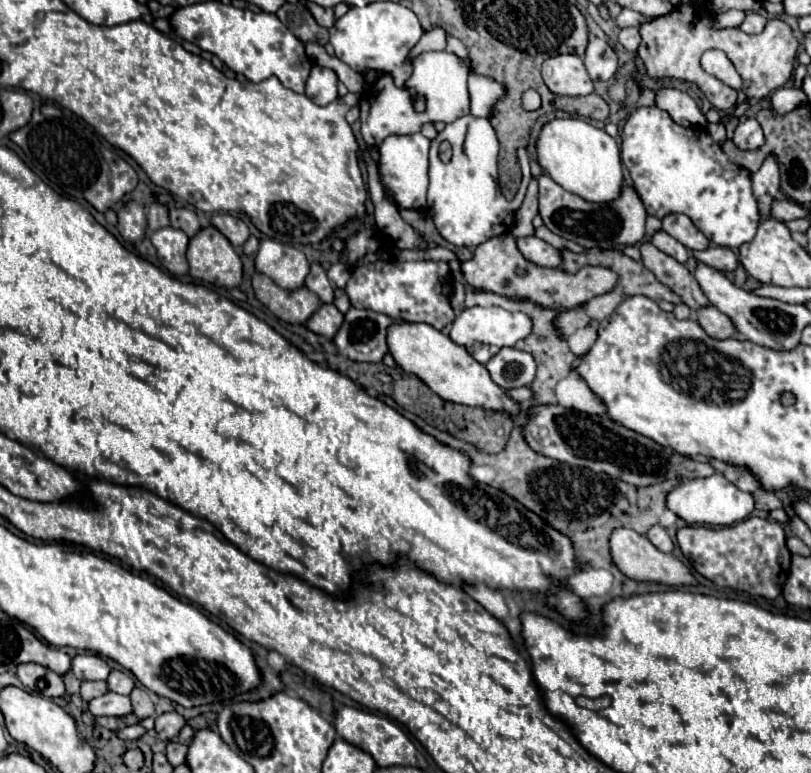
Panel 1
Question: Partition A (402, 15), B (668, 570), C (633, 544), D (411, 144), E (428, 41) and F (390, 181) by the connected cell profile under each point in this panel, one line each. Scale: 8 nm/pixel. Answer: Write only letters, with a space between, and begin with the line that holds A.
A
B C
D F
E

